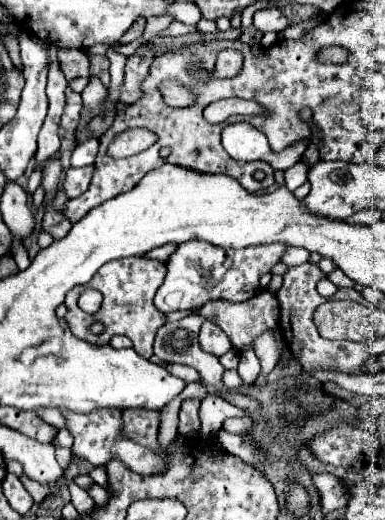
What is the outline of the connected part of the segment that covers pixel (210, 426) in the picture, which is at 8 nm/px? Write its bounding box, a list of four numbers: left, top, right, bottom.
[199,395,245,435]

